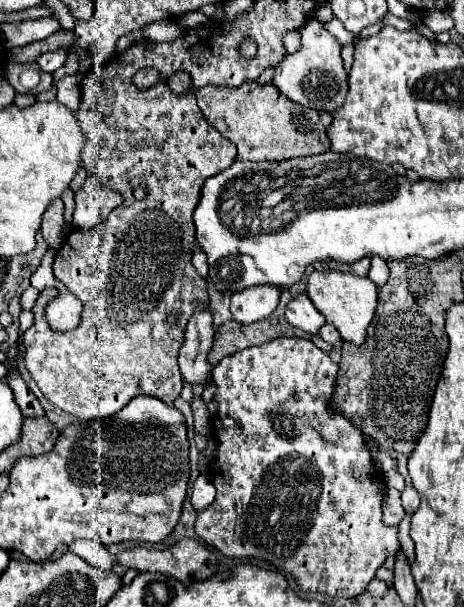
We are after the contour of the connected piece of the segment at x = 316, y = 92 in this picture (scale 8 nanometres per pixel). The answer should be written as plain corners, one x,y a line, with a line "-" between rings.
310,19
298,31
302,35
302,47
296,53
284,55
284,59
276,65
276,75
272,83
286,97
300,105
332,113
346,99
346,69
340,57
340,43
316,19

